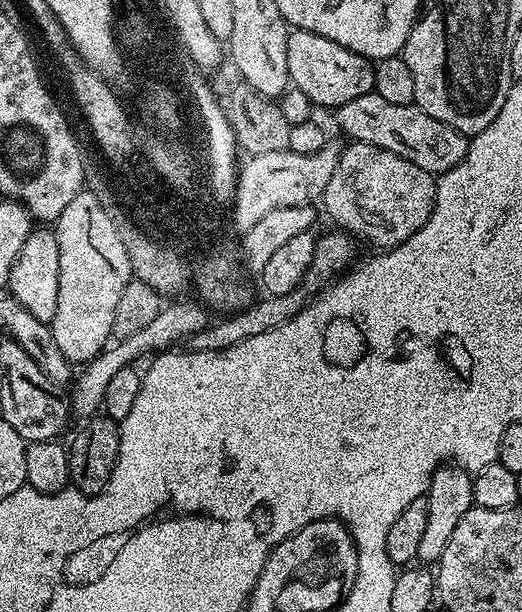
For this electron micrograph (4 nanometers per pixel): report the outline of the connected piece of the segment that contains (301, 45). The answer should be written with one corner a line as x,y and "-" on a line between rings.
296,29
290,30
287,37
289,82
305,93
318,108
336,109
347,105
347,101
355,101
355,97
370,94
373,91
373,68
370,60
327,37

